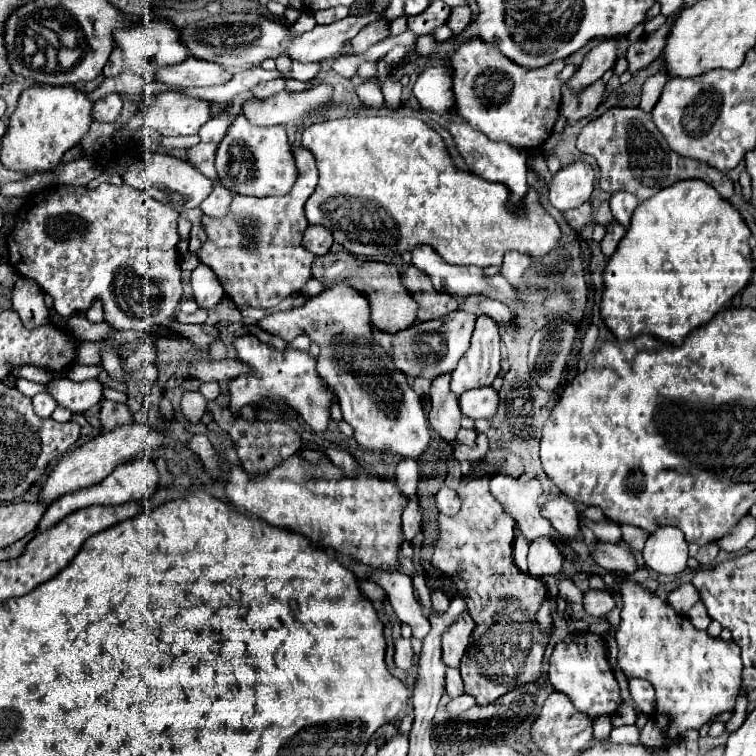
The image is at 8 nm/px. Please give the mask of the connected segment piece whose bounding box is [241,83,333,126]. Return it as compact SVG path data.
M319 85L309 91L301 93L277 93L267 99L247 99L241 105L242 113L253 125L271 126L283 125L289 121L299 121L311 111L319 109L323 103L327 103L333 95L331 85Z

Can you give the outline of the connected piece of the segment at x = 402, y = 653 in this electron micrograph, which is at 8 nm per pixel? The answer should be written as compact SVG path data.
M397 639L395 641L395 665L405 669L411 667L413 663L413 651L411 651L411 641L409 639Z

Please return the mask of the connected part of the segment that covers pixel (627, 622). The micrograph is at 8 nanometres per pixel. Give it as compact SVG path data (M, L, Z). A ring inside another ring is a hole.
M631 581L621 583L623 595L623 609L621 609L621 623L615 631L617 647L619 647L619 667L625 677L639 677L647 679L657 693L657 711L655 719L657 725L669 737L677 737L683 731L699 729L701 725L709 723L715 715L723 711L733 711L735 699L741 689L741 649L733 641L713 639L707 631L695 629L687 617L677 615L671 605L663 603L655 593L635 585Z

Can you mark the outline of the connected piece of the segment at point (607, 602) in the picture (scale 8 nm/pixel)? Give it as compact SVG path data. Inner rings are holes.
M591 589L585 593L583 597L583 609L589 617L595 617L595 619L601 619L605 617L611 609L615 607L615 601L613 597L607 593L607 591L597 591L597 589Z

